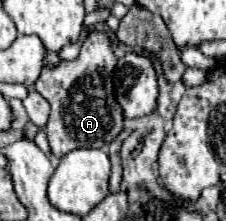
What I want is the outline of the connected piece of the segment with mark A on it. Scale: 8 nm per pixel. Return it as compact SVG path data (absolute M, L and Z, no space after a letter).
M91 32L75 60L43 68L35 82L35 90L51 104L51 116L45 132L55 158L61 158L77 148L101 148L123 130L123 110L115 104L111 84L115 64L117 58L107 34Z

